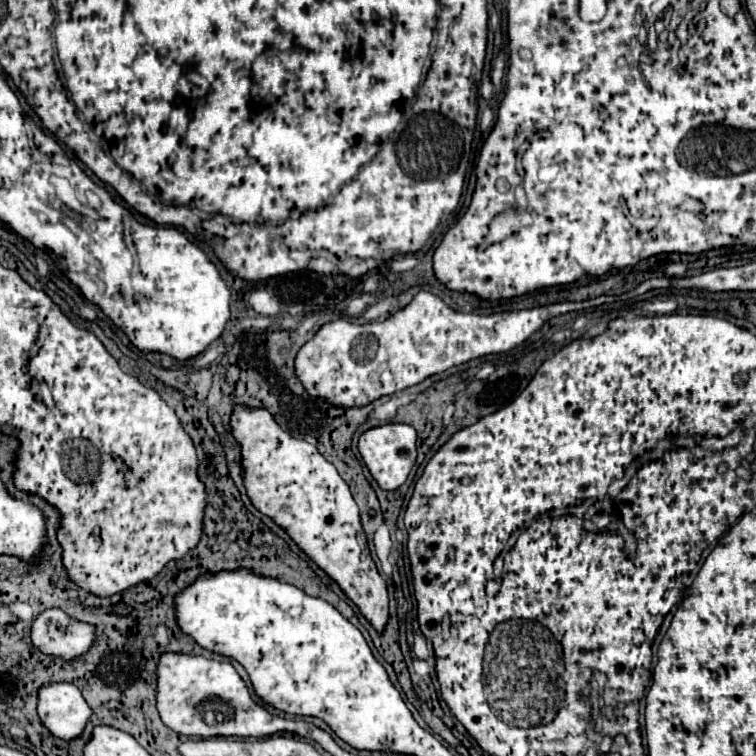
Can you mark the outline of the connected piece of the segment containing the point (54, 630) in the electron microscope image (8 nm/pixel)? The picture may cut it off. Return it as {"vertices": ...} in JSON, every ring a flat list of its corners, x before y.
{"vertices":[[46,609,46,613,34,619,32,643,46,655,70,661,84,655,92,647,96,639,94,633,96,629,92,629,90,623,72,619,60,609]]}

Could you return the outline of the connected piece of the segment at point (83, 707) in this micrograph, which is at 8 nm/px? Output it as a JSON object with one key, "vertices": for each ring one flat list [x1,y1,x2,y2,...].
{"vertices":[[52,683,38,691,38,715,54,737,72,741,82,735,92,709,72,683]]}

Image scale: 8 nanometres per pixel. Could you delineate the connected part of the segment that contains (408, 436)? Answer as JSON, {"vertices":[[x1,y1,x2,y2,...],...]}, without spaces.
{"vertices":[[390,423,366,431,358,441,360,455,382,489,398,489,416,463,416,429,406,423]]}

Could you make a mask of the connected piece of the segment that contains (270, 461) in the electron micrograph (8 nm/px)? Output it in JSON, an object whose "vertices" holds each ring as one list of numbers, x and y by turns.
{"vertices":[[238,405,230,425,242,447,242,475,252,505,286,529,296,545,342,587,346,597,358,605,362,615,380,633,388,621,387,585,370,557,358,505,334,465,314,445,280,431,278,423,264,409]]}

